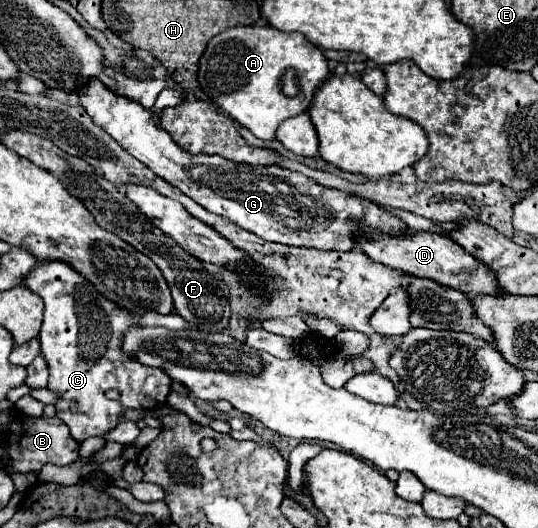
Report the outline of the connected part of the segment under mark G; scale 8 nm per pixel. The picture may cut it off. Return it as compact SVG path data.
M91 82L79 92L79 98L93 122L113 136L113 140L131 156L193 198L207 212L225 216L263 240L315 250L349 252L361 236L373 232L399 236L405 230L403 220L381 206L367 202L365 198L349 196L343 190L317 186L317 182L311 182L311 178L305 178L299 172L289 172L279 166L235 164L223 156L189 154L173 142L153 112L145 110L135 100L113 94L101 86L101 82Z

